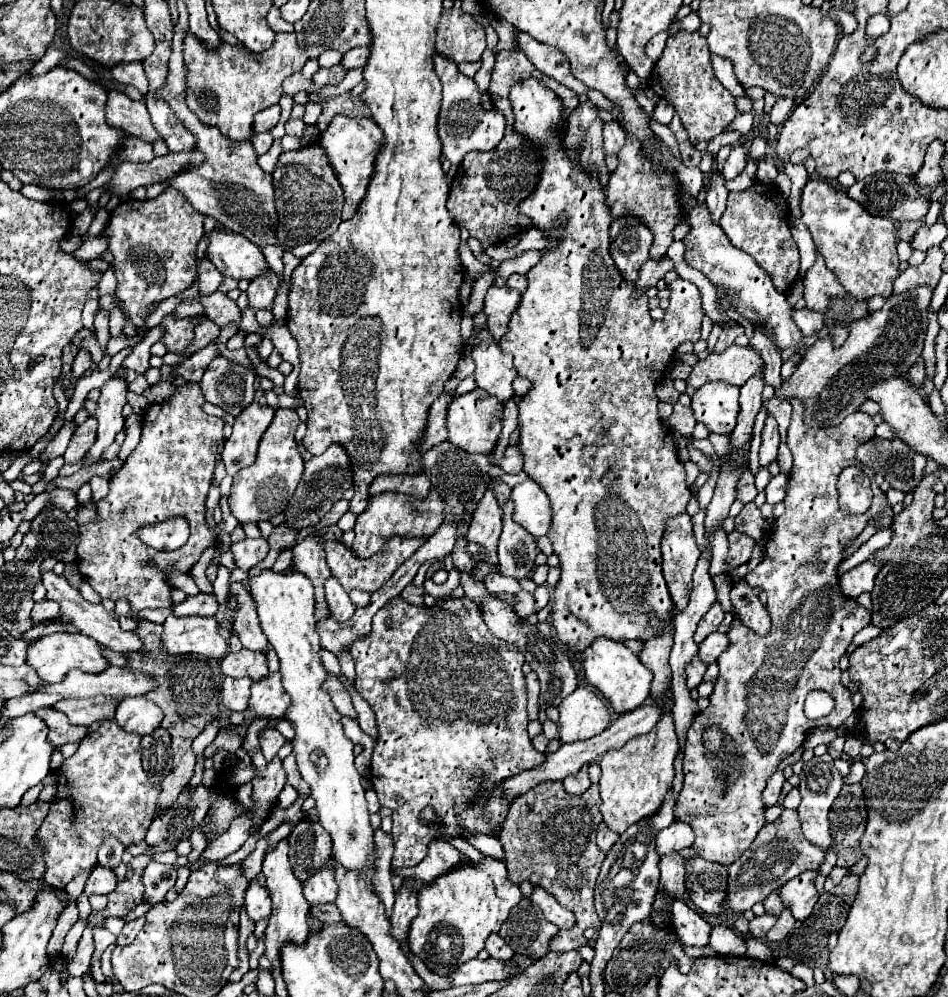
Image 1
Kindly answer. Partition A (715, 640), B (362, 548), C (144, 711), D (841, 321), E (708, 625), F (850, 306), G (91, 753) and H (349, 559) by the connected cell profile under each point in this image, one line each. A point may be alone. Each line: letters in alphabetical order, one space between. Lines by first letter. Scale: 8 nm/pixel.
A
B
C
D F
E
G
H

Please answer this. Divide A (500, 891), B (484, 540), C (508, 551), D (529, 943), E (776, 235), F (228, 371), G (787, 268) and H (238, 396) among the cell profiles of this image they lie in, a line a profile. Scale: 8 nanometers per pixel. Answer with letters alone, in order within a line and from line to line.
A
B
C
D
E G
F H

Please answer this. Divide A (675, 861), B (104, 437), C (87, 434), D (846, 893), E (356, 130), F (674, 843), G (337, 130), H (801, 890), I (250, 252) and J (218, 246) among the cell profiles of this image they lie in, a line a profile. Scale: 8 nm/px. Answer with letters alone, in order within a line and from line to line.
A
B
C
D
E G
F
H
I J

